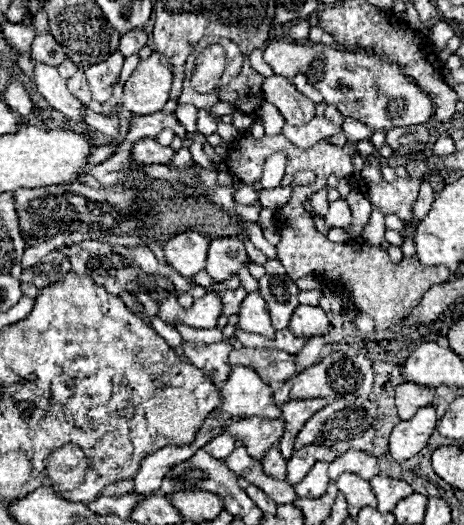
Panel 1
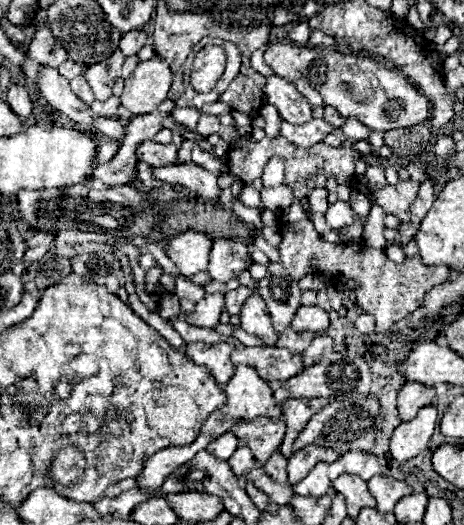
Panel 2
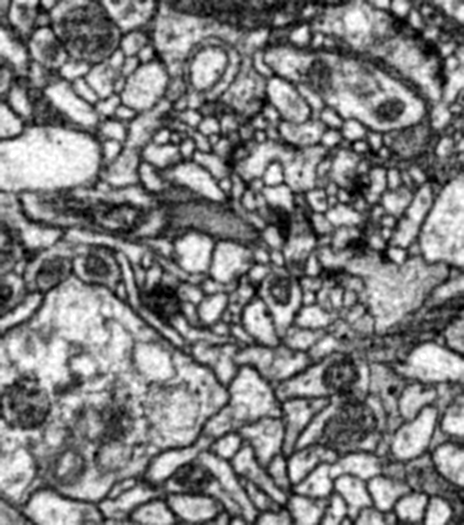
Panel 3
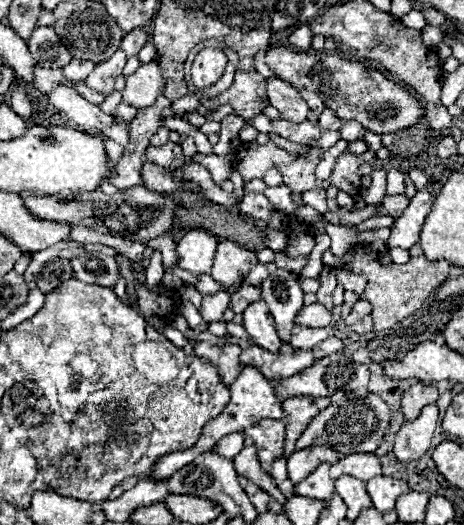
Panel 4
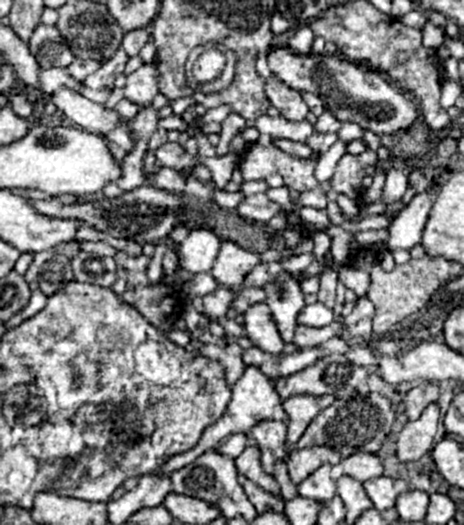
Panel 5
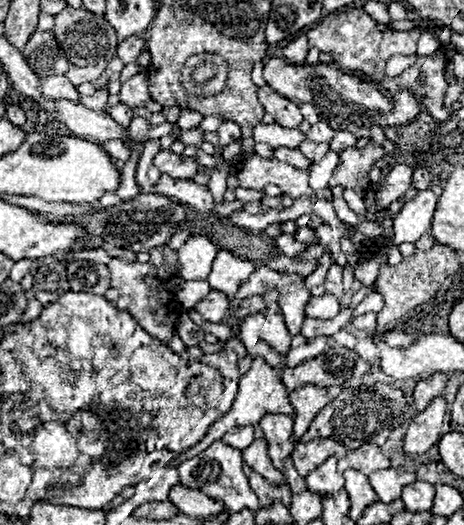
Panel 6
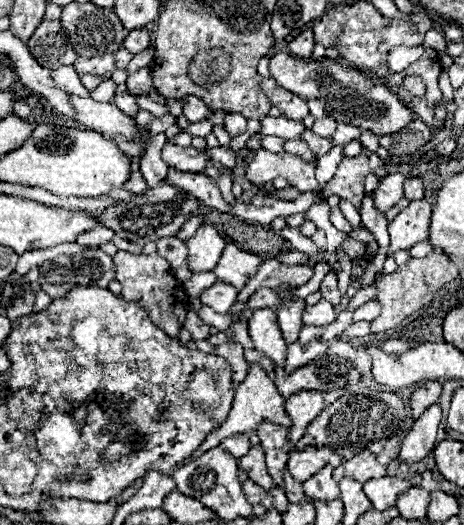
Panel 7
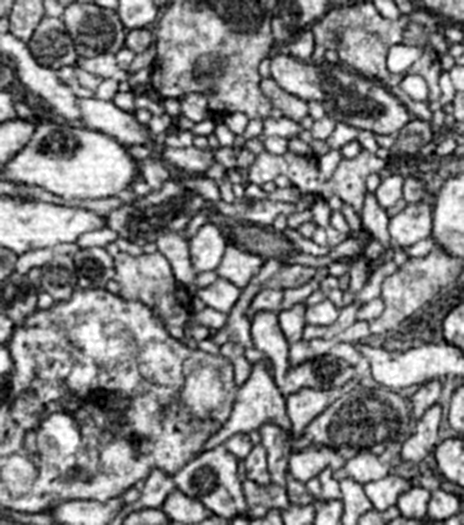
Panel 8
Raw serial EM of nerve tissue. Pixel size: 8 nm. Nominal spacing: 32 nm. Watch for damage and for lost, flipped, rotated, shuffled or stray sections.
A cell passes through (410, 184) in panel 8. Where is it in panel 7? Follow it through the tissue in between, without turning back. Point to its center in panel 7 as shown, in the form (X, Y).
(414, 188)

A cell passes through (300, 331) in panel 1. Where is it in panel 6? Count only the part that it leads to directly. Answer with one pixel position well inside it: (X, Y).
(319, 307)

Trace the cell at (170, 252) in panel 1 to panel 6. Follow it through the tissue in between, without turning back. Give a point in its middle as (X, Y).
(197, 257)

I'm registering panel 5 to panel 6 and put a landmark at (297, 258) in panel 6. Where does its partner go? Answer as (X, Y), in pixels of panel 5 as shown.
(292, 266)

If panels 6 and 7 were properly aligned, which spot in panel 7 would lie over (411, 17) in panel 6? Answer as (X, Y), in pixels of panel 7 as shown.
(416, 9)

